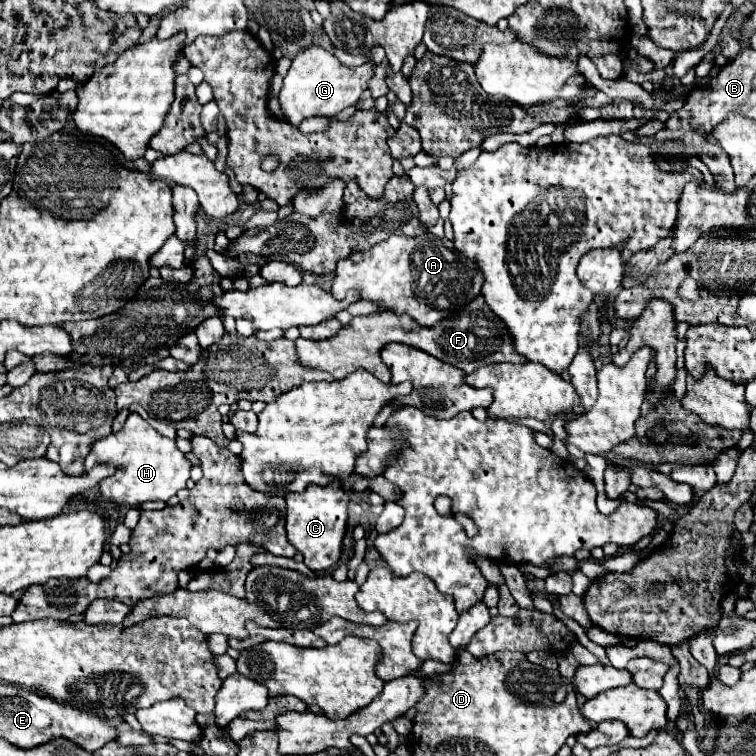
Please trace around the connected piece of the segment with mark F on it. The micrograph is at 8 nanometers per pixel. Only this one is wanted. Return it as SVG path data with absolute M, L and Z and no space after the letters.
M478 295L474 301L470 301L466 307L454 311L444 321L440 321L434 327L420 327L410 317L396 317L394 313L376 313L376 315L364 315L354 317L346 327L342 327L334 337L322 339L322 341L308 341L298 337L296 353L298 363L306 369L320 369L330 373L334 379L344 379L346 375L354 373L356 369L366 369L374 377L378 377L382 383L390 383L390 371L380 359L380 349L384 343L400 341L412 347L418 347L440 361L446 361L464 373L474 373L474 369L490 363L522 363L522 357L514 353L514 347L510 345L510 335L506 333L506 327L502 327L502 321L490 313L490 307L486 305L484 297Z

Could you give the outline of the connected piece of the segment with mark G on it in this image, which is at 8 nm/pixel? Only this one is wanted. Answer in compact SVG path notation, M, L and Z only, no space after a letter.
M310 47L306 51L300 51L294 57L294 61L284 77L284 85L278 95L280 111L282 111L284 119L288 123L292 123L294 127L298 127L308 117L316 117L316 115L334 117L342 109L358 103L358 99L360 99L362 91L368 87L368 79L372 75L374 75L374 71L372 71L370 63L356 67L356 69L348 69L326 49Z

